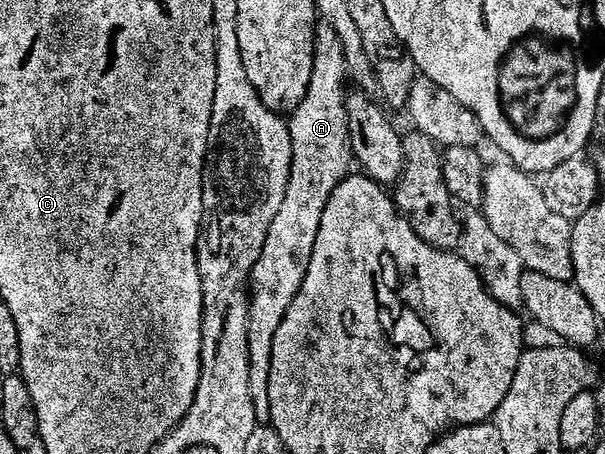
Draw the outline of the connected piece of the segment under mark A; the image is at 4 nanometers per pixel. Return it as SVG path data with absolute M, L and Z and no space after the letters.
M321 17L316 24L316 36L312 41L312 75L310 76L310 84L306 90L306 96L302 96L302 104L298 104L298 108L294 108L290 112L287 119L288 131L292 140L292 163L290 164L290 176L286 184L286 196L282 196L282 208L278 208L278 213L274 215L274 220L270 220L270 232L266 232L266 240L262 244L262 252L258 256L258 260L252 269L252 277L250 279L250 297L248 300L248 343L250 344L250 396L254 400L254 412L256 413L257 423L264 424L270 419L270 392L268 391L268 377L270 376L270 356L272 355L272 345L274 344L274 332L278 332L278 324L282 324L282 316L286 312L286 308L290 308L290 300L294 300L294 296L298 292L298 288L302 284L302 280L306 276L306 268L310 264L310 256L314 252L314 240L318 236L318 228L322 220L322 212L326 208L326 204L330 200L330 196L334 192L336 185L345 178L349 173L348 161L353 161L352 146L348 143L348 116L344 107L346 97L346 89L344 90L344 76L346 78L346 63L344 54L344 42L342 35L336 31L336 26L330 19Z

